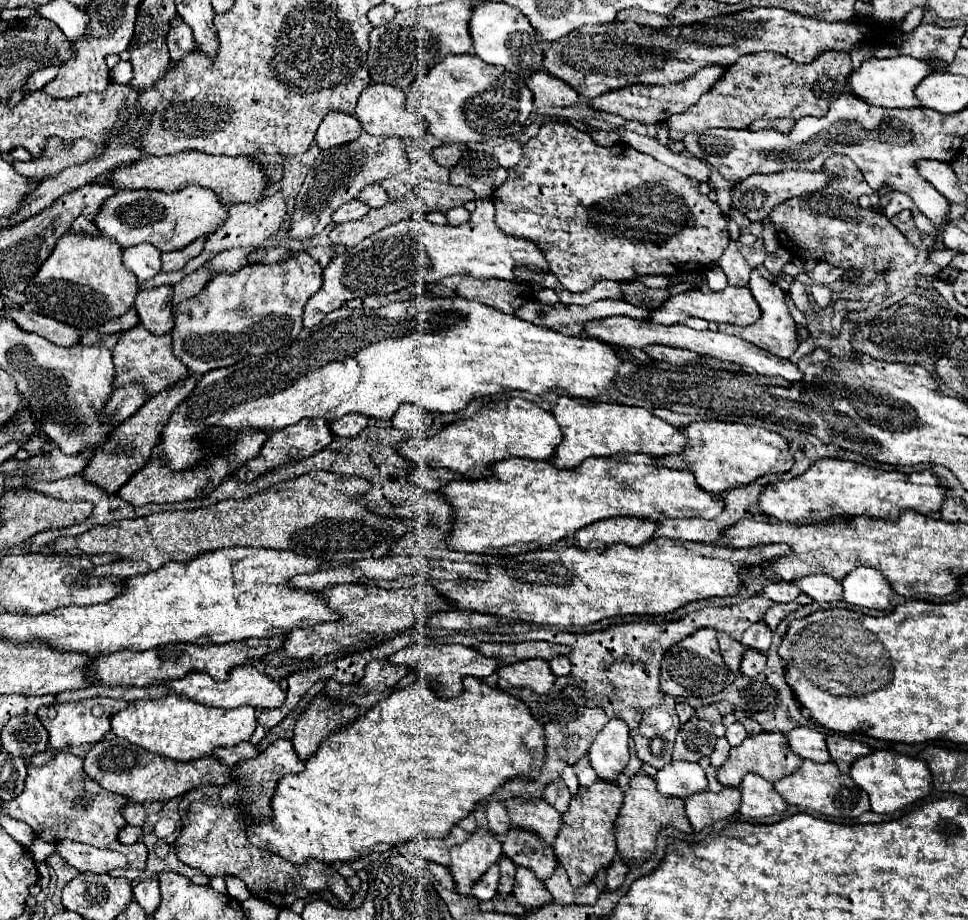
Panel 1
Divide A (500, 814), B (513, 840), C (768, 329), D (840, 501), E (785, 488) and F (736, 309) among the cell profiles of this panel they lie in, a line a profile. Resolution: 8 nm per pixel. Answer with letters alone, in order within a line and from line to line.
A
B
C
D E
F

